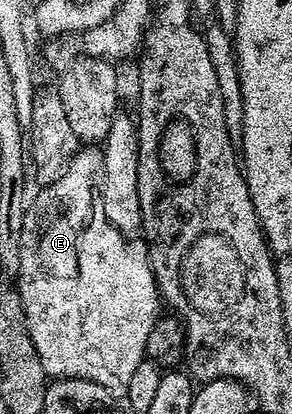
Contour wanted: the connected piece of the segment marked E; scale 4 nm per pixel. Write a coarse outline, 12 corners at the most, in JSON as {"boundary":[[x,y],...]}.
{"boundary":[[80,147],[31,198],[18,288],[49,378],[116,395],[161,316]]}

